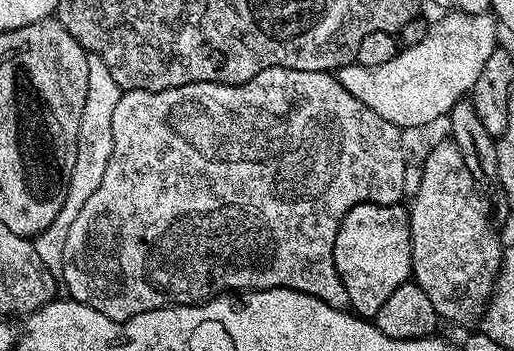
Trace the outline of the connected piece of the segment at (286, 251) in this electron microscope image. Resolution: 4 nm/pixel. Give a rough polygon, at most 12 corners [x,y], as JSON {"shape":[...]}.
{"shape":[[330,71],[123,91],[65,237],[125,321],[351,306],[404,132]]}

